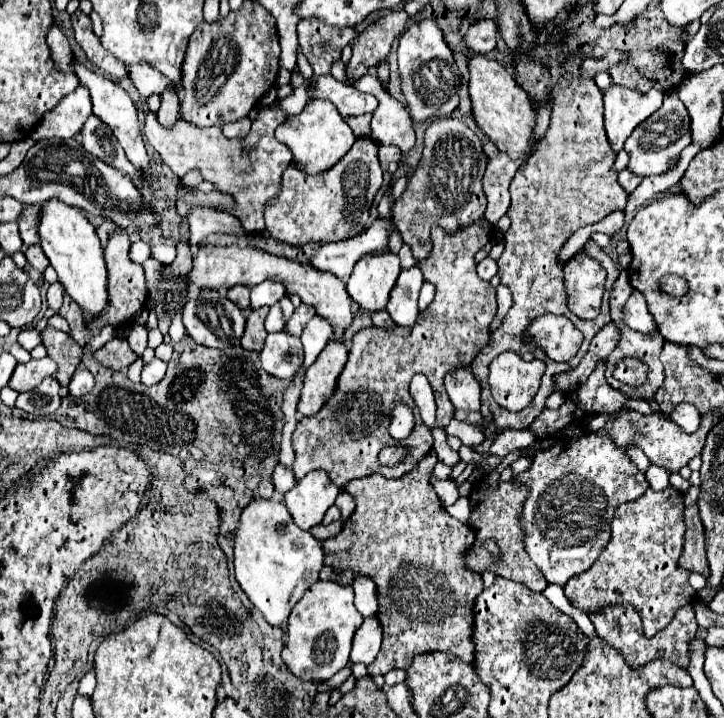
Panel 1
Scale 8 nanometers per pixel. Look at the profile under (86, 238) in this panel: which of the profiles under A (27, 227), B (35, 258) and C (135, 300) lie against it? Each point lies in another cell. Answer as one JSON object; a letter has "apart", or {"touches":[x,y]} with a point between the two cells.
{"A":{"touches":[37,224]},"B":{"touches":[44,253]},"C":{"touches":[107,286]}}

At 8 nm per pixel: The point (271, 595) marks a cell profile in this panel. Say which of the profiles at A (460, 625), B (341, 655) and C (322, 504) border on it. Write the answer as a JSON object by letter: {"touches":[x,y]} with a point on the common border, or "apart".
{"A":{"touches":[323,552]},"B":{"touches":[298,600]},"C":{"touches":[292,518]}}

